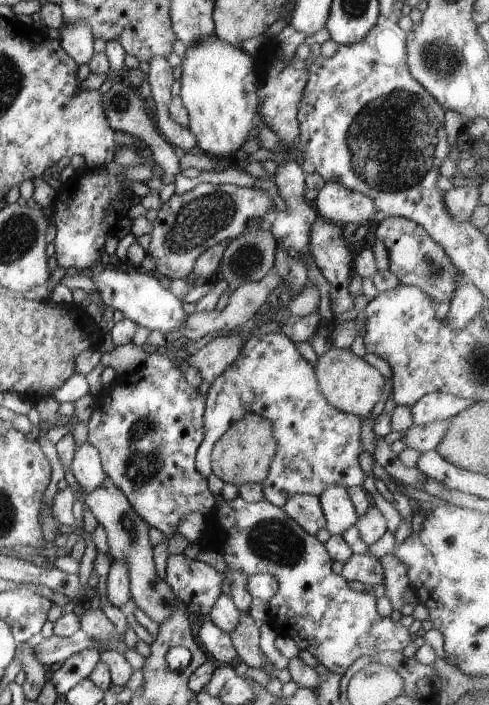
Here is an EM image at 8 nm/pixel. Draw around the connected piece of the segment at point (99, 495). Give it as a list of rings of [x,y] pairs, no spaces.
[[[108,476],[100,486],[88,493],[84,506],[90,509],[99,524],[104,527],[112,559],[126,560],[129,570],[129,591],[137,607],[156,624],[166,622],[172,616],[177,598],[166,581],[156,574],[148,524],[138,516],[128,499]]]

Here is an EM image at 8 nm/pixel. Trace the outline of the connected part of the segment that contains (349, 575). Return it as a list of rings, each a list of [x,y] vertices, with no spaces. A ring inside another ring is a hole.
[[[370,553],[355,554],[344,563],[341,575],[348,581],[360,580],[364,585],[382,585],[385,572],[380,560]]]

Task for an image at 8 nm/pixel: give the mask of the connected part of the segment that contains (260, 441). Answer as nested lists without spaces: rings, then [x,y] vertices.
[[[246,413],[238,422],[233,422],[214,445],[211,454],[212,472],[220,480],[237,487],[246,483],[262,484],[268,476],[271,460],[277,451],[272,425],[270,419],[258,413]]]

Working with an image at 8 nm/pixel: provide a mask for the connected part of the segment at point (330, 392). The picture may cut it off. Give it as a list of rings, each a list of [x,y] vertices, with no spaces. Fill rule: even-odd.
[[[332,346],[318,357],[314,368],[319,391],[325,400],[338,410],[359,416],[362,420],[370,416],[384,394],[382,391],[387,380],[383,374],[348,348],[338,349]]]

